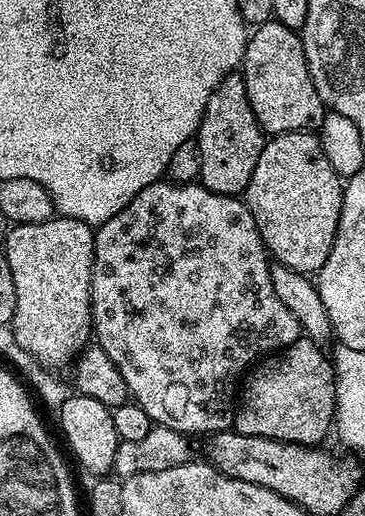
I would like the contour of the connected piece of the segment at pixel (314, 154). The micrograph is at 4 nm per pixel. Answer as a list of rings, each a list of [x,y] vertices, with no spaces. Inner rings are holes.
[[[301,130],[275,134],[263,145],[260,160],[256,160],[256,168],[252,171],[252,180],[248,180],[246,185],[244,201],[256,220],[256,228],[269,257],[277,265],[292,268],[297,274],[317,275],[324,260],[328,260],[328,252],[332,248],[336,228],[340,224],[343,189],[343,179],[324,156],[324,148],[321,147],[317,133]]]

